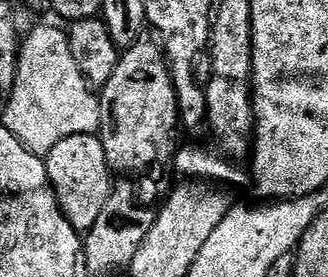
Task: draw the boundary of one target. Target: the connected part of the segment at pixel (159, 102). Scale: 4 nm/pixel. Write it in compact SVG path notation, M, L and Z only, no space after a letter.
M144 34L139 40L122 49L117 70L113 70L113 78L102 85L99 97L99 130L98 138L103 144L107 162L112 173L123 178L135 176L155 176L163 167L174 161L177 151L175 144L175 127L180 127L179 103L175 97L175 87L171 77L171 67L167 65L167 56L158 39Z

